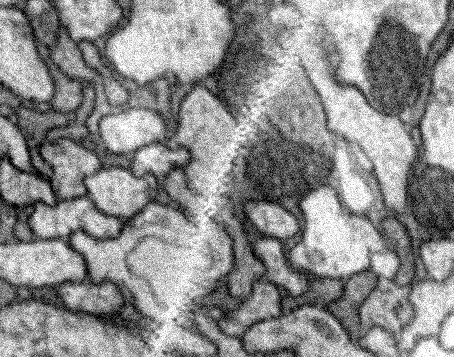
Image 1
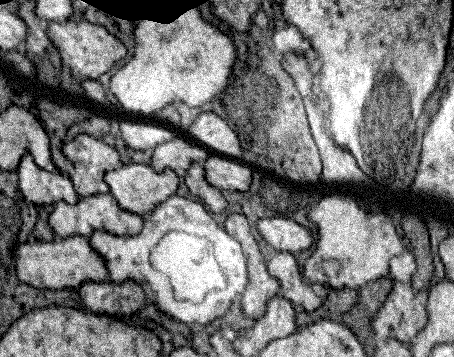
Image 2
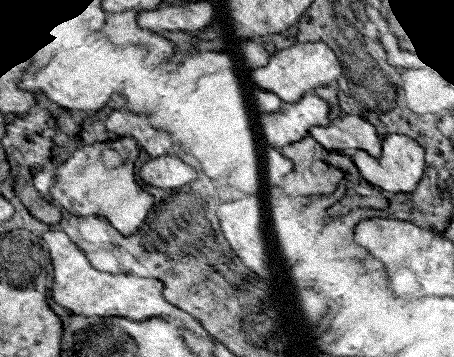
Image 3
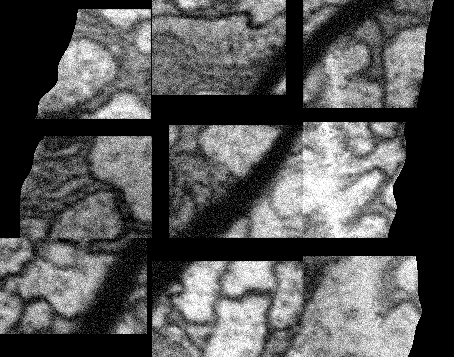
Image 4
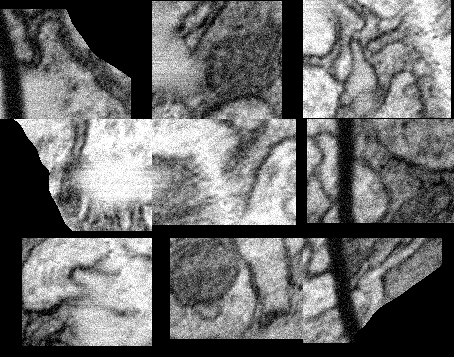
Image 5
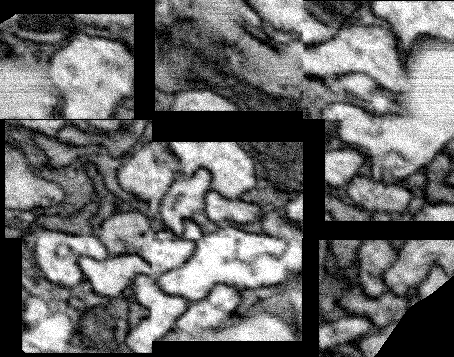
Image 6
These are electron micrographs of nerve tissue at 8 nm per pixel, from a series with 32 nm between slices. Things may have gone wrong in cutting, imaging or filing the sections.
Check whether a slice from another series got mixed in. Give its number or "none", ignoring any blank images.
none

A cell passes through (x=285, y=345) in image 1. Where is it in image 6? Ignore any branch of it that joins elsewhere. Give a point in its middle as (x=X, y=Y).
(x=432, y=244)

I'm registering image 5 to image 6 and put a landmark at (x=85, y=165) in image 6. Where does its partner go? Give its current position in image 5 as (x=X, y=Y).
(x=372, y=51)

